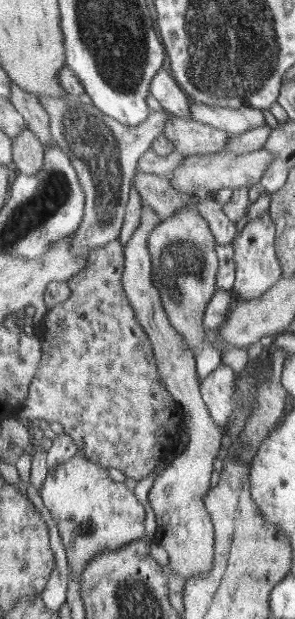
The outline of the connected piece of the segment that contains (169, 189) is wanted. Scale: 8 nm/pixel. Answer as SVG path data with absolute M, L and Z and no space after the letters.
M137 171L132 180L137 188L142 206L151 206L162 218L173 217L175 211L187 206L191 195L177 190L168 176L158 176Z

